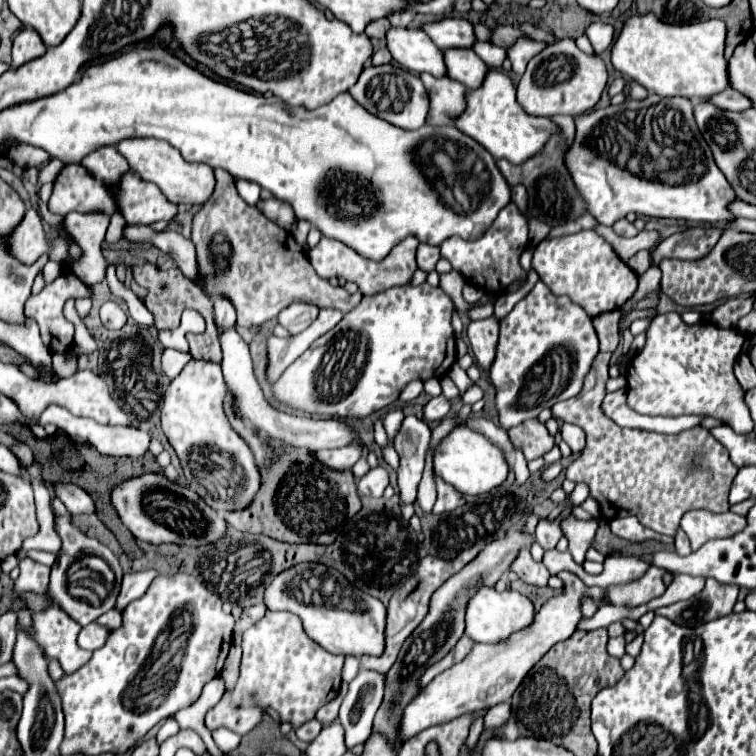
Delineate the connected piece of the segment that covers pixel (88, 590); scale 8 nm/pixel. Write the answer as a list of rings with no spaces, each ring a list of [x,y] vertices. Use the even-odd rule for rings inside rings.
[[[54,497],[54,501],[52,501],[52,511],[54,511],[54,529],[56,529],[58,537],[62,539],[62,547],[60,547],[56,563],[52,565],[48,591],[44,595],[32,593],[32,591],[22,593],[20,601],[30,605],[36,613],[42,613],[42,611],[46,611],[52,605],[58,605],[70,619],[74,619],[78,625],[86,627],[88,623],[98,619],[102,613],[114,609],[114,601],[118,597],[120,581],[122,581],[122,567],[118,563],[118,557],[108,547],[104,547],[98,539],[88,537],[78,525],[72,523],[70,513],[64,509],[64,503],[58,497]],[[84,555],[92,555],[92,557],[104,559],[108,563],[108,567],[110,567],[114,577],[104,577],[104,573],[100,573],[94,567],[90,567],[88,559],[84,559]]]

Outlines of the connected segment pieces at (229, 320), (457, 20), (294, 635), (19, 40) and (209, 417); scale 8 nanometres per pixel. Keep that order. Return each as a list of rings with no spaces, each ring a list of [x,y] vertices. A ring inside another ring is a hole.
[[[222,297],[214,299],[214,317],[216,317],[216,327],[220,333],[226,329],[232,329],[236,323],[234,307],[230,305],[230,301],[222,301]]]
[[[446,17],[438,23],[430,23],[424,27],[428,37],[440,49],[472,49],[476,39],[474,25],[462,17]]]
[[[266,613],[260,623],[244,633],[242,651],[236,685],[204,717],[208,731],[226,727],[238,735],[246,735],[262,723],[266,709],[274,709],[280,715],[280,723],[290,723],[292,729],[298,729],[314,719],[316,711],[340,691],[344,657],[336,657],[312,641],[294,613]]]
[[[22,29],[22,33],[18,33],[18,37],[14,39],[12,69],[18,69],[24,63],[42,57],[44,53],[46,53],[46,47],[42,45],[42,39],[38,39],[38,33],[34,33],[32,29]]]
[[[192,359],[168,385],[162,409],[162,429],[180,457],[184,477],[190,487],[216,511],[242,511],[252,505],[252,497],[262,487],[262,475],[254,463],[250,447],[234,433],[222,413],[226,383],[222,367],[212,361]]]

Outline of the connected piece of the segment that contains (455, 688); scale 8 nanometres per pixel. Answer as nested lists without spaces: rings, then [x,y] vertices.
[[[562,571],[557,574],[557,577],[564,581],[562,595],[552,597],[544,603],[544,607],[538,611],[538,617],[534,619],[534,625],[530,625],[530,629],[522,629],[522,633],[514,633],[514,637],[510,637],[506,645],[476,643],[464,661],[440,673],[428,687],[424,687],[406,705],[400,725],[396,729],[398,745],[404,745],[410,737],[418,735],[420,731],[428,727],[442,725],[464,713],[508,701],[518,689],[518,685],[524,681],[524,677],[530,673],[530,669],[550,651],[550,647],[568,639],[574,633],[576,623],[582,619],[582,613],[580,613],[582,595],[590,595],[596,603],[600,603],[604,597],[602,589],[586,587],[582,579],[570,571]]]

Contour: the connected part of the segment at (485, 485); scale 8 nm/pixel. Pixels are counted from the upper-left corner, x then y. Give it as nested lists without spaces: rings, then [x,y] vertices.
[[[466,425],[456,427],[434,453],[434,473],[442,475],[442,479],[454,485],[464,495],[482,495],[496,487],[500,487],[508,477],[508,461],[506,455],[492,445],[484,435],[468,429]]]

